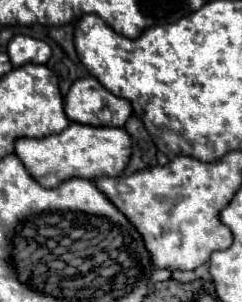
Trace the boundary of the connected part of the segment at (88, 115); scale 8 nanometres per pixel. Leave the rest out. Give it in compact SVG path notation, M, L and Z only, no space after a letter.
M82 77L74 81L66 97L66 115L74 123L82 125L100 125L98 111L108 107L112 111L110 125L124 127L128 117L132 115L132 105L110 93L96 77Z

